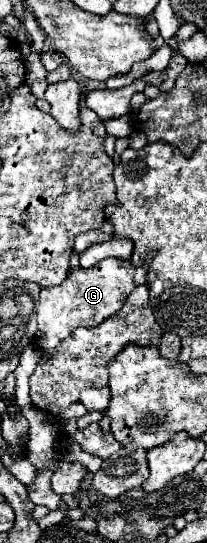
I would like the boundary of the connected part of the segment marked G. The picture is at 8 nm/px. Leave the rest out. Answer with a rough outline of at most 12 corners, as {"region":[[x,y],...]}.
{"region":[[107,258],[43,288],[33,344],[53,352],[147,286],[147,264]]}

